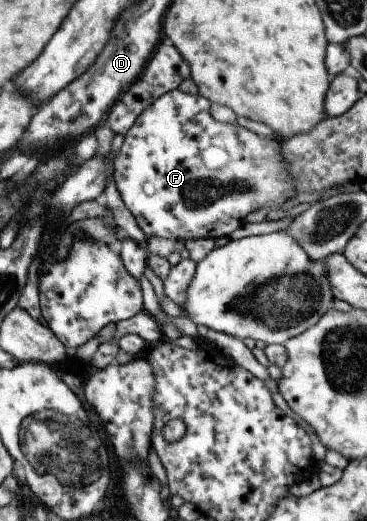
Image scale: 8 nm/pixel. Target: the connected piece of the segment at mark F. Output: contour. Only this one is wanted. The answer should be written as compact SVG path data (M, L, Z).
M176 89L170 91L166 95L162 95L158 101L154 101L152 107L146 107L146 111L140 115L140 118L130 131L128 131L125 140L121 148L117 151L113 157L114 160L114 176L116 179L116 186L124 199L124 203L128 205L130 211L134 215L138 226L142 229L148 237L159 236L162 238L173 238L184 242L188 239L197 238L228 238L230 233L243 224L243 220L248 213L255 211L256 209L262 209L262 207L279 208L294 196L292 194L292 185L288 181L288 175L286 175L286 163L284 159L280 159L280 141L274 136L272 137L258 137L256 133L240 127L237 123L220 123L212 119L212 115L208 113L209 102L199 94L190 95L187 93L181 93Z

